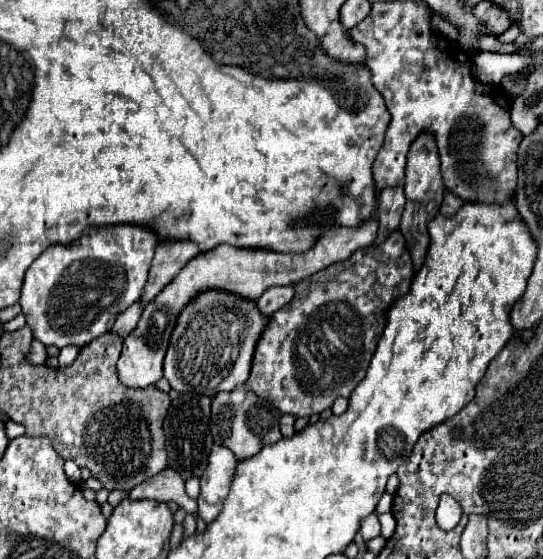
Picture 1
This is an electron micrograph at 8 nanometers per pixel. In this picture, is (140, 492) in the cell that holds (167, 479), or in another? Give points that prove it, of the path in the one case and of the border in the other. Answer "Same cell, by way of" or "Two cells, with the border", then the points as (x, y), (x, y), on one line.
Same cell, by way of (139, 490)

